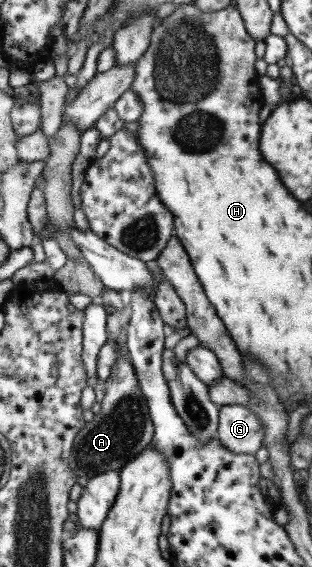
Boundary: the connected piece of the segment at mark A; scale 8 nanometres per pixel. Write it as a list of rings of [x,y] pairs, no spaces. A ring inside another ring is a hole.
[[[106,288],[106,291],[108,293],[104,295],[104,304],[109,313],[109,341],[117,343],[119,358],[111,376],[103,382],[105,395],[101,401],[102,408],[94,416],[93,421],[87,423],[81,433],[77,435],[70,458],[73,470],[80,477],[84,475],[88,479],[110,470],[121,470],[129,461],[136,459],[151,445],[155,430],[146,397],[140,389],[139,375],[127,354],[128,331],[124,331],[124,327],[122,327],[122,314],[124,314],[125,305],[122,303],[121,291],[110,288]]]

